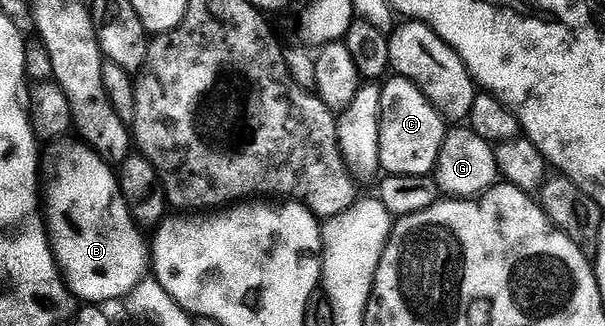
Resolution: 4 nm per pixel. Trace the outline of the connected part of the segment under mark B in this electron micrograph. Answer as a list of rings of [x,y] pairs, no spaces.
[[[85,146],[70,148],[58,160],[54,168],[54,177],[50,180],[50,189],[44,192],[44,220],[48,225],[50,247],[58,261],[58,271],[63,281],[75,297],[82,302],[121,301],[142,280],[145,280],[152,268],[152,252],[148,240],[142,237],[139,227],[130,211],[126,209],[120,191],[120,180],[115,169],[105,164],[92,149]]]

